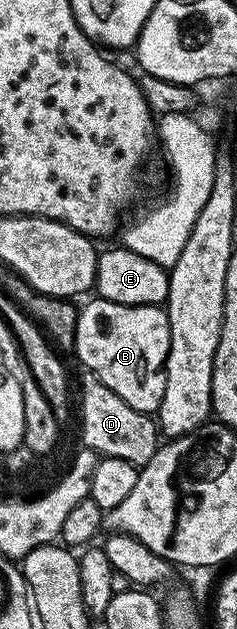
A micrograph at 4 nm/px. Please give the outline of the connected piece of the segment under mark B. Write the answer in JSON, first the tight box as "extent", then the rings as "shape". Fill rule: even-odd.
{"extent":[75,298,169,414],"shape":[[[93,298],[77,314],[75,356],[127,405],[153,414],[160,409],[165,389],[165,363],[169,353],[169,315],[164,307],[127,306]],[[153,332],[153,333],[149,333]],[[161,332],[161,336],[159,333]]]}

